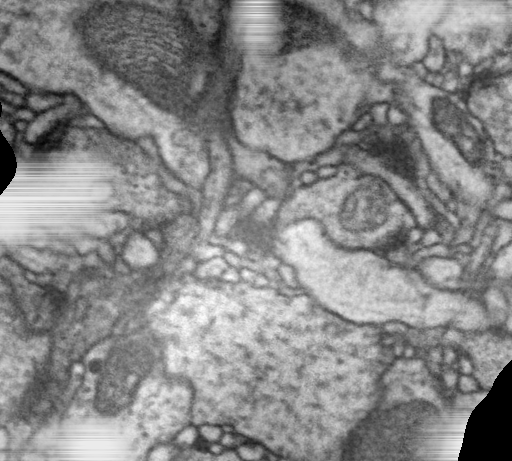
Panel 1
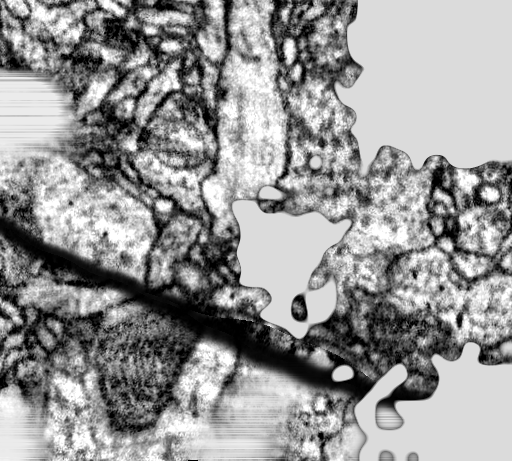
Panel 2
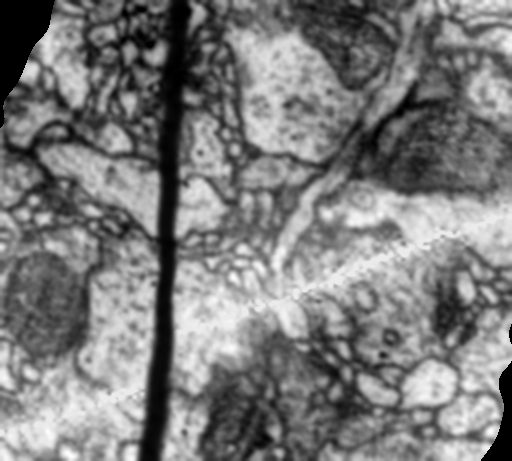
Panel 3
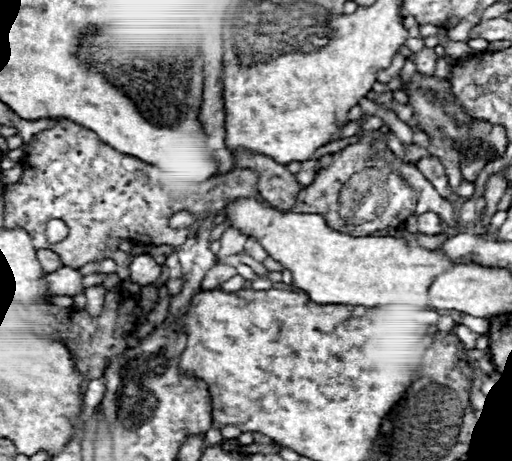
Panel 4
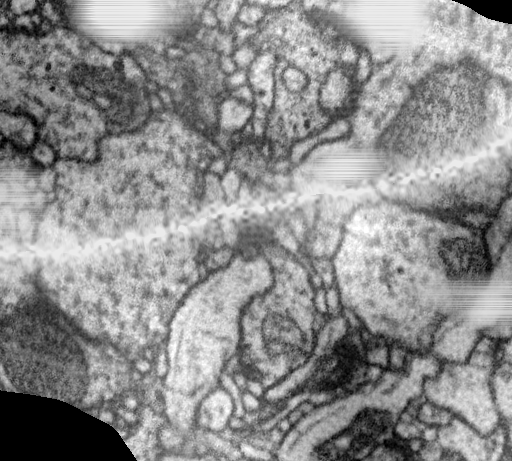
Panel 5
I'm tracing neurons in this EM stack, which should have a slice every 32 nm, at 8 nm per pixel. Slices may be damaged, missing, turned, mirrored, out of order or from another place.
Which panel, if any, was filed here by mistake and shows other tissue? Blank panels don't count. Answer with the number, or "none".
none

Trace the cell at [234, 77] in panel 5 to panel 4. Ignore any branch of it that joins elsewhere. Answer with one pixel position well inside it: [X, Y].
[144, 271]

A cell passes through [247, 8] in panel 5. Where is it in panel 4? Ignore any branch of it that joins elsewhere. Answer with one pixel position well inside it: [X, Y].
[49, 262]

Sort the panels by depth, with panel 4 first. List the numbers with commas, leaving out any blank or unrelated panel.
4, 2, 3, 1, 5

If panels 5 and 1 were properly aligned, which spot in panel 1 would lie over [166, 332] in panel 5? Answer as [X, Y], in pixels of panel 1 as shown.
[364, 325]

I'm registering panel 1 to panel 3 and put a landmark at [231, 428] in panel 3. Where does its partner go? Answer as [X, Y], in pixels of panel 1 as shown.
[122, 374]

